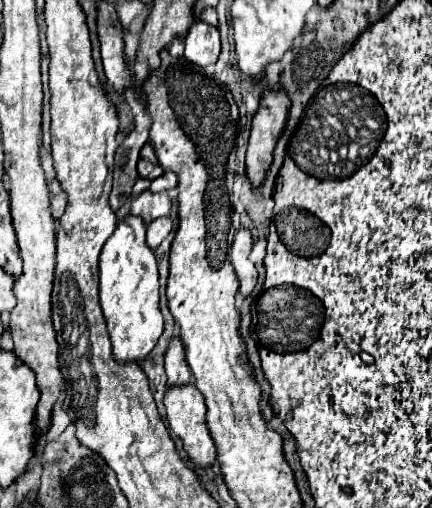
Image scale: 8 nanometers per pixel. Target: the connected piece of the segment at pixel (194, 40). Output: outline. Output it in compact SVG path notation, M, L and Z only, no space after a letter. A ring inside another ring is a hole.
M194 21L190 33L186 35L186 49L184 49L186 61L206 67L210 63L216 63L218 55L220 55L218 29L204 21Z

